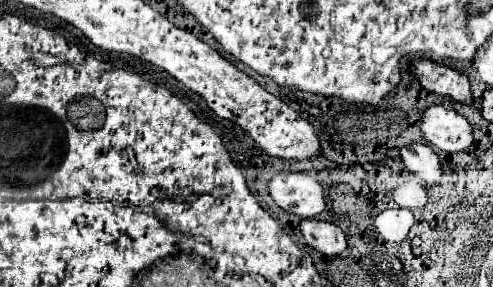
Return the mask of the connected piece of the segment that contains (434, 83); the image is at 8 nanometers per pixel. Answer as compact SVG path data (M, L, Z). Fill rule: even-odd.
M418 59L412 63L412 73L422 83L422 87L432 93L448 95L462 105L474 103L470 81L460 71L454 71L444 65L436 65L428 59Z

